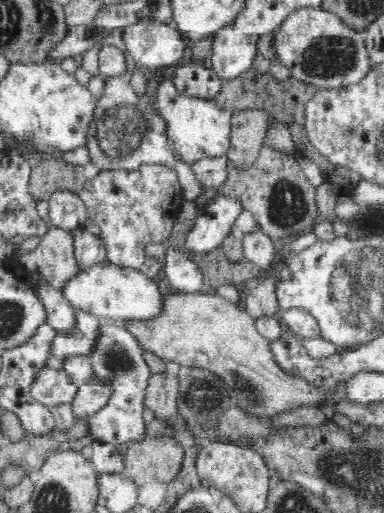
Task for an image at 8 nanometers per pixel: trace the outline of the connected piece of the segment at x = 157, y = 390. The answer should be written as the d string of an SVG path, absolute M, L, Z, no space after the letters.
M168 373L153 375L148 381L145 406L156 419L174 421L178 419L178 377Z

